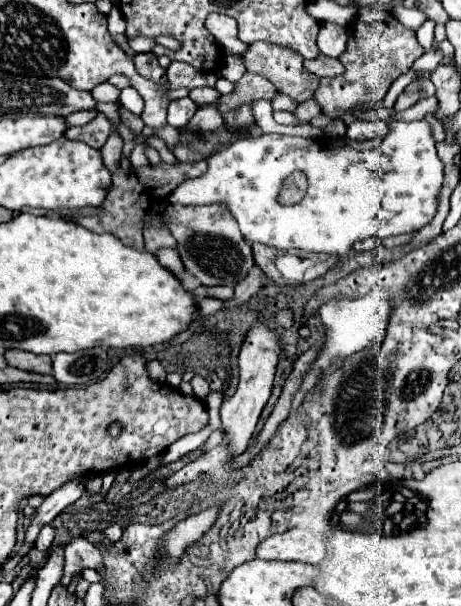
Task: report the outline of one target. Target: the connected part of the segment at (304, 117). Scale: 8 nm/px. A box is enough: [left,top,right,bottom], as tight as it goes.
[293,98,321,124]

